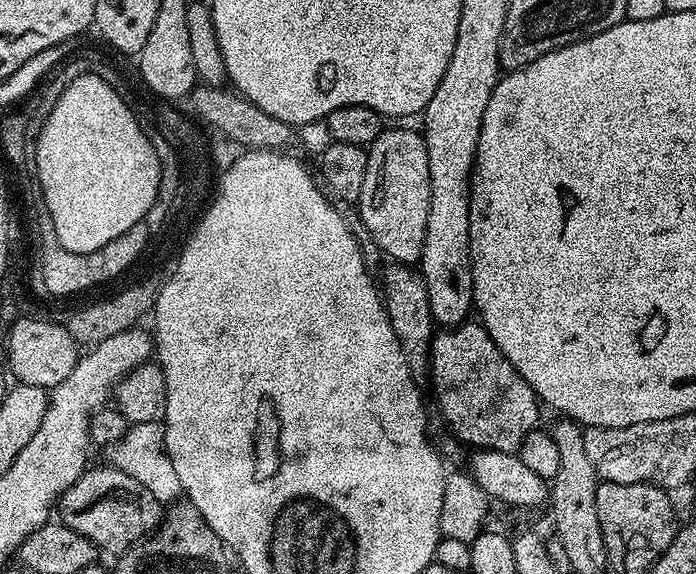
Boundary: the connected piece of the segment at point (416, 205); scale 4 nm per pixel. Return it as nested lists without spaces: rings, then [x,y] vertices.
[[[388,126],[385,127],[380,137],[367,149],[367,154],[366,178],[362,181],[362,194],[358,201],[358,207],[360,207],[360,216],[358,216],[359,223],[366,226],[366,230],[372,235],[372,240],[380,247],[381,253],[383,253],[387,259],[389,256],[389,261],[402,265],[415,265],[422,254],[422,246],[426,242],[426,218],[430,218],[430,158],[426,154],[424,137],[417,129],[415,132],[412,128],[392,128],[392,126]]]

